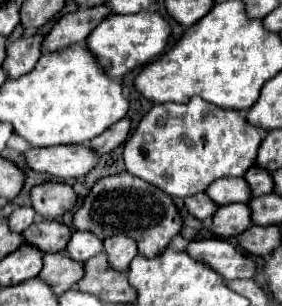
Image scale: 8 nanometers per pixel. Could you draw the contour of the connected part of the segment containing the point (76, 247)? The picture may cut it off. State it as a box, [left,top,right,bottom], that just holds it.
[68,232,104,262]

